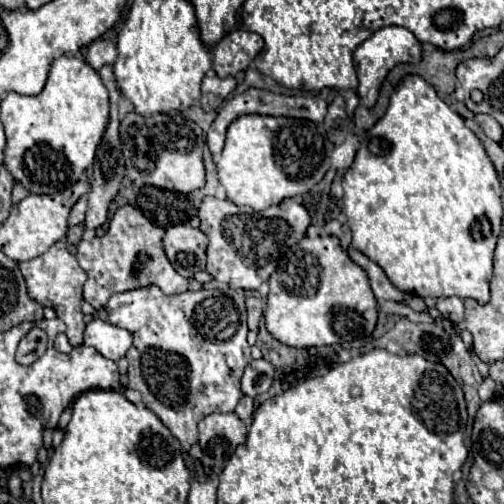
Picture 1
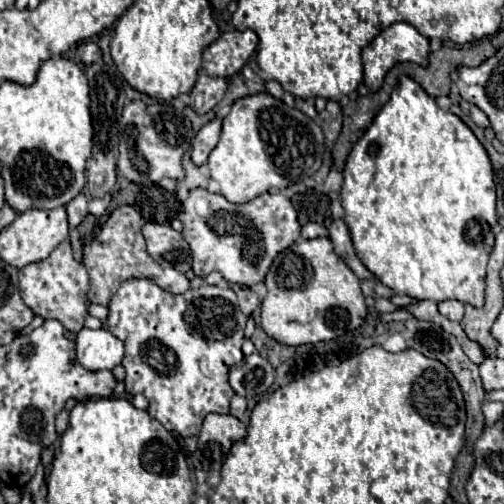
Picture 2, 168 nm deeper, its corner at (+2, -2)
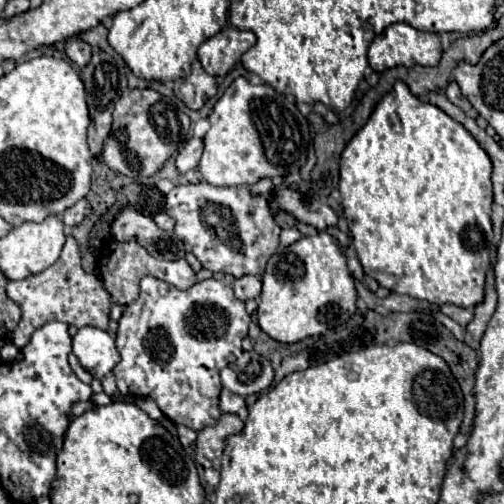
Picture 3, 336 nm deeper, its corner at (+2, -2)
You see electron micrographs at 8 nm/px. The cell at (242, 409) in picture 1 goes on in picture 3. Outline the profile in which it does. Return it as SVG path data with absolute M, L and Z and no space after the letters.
M229 389L221 391L221 411L223 413L237 413L243 407L245 407L245 399L241 395L235 395Z

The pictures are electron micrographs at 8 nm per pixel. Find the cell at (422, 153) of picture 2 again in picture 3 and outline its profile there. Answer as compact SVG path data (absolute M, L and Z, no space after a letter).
M397 81L393 91L387 93L379 105L375 107L373 115L365 123L365 127L349 141L345 151L341 153L341 181L339 181L339 191L341 191L341 207L343 207L343 197L345 197L345 219L353 237L353 247L357 251L359 263L363 265L365 275L373 277L381 287L389 289L391 293L401 293L409 295L415 299L429 301L433 305L443 305L443 303L453 303L465 309L473 309L479 305L485 297L485 271L489 267L489 249L493 245L493 223L491 223L491 205L493 205L493 189L491 189L491 159L487 157L485 149L467 133L467 129L451 119L445 111L439 107L421 101L415 97L407 83Z

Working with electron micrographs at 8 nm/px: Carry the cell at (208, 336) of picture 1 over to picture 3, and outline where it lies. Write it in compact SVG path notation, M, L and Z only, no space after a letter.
M155 277L141 279L139 299L125 307L117 327L115 345L119 349L121 361L113 369L113 375L117 379L119 393L151 397L165 417L193 431L215 425L215 421L219 421L221 417L219 393L223 385L219 379L219 371L235 363L243 353L241 341L247 335L249 321L251 317L245 311L245 303L235 299L229 285L223 285L215 279L195 283L191 289L185 291L175 289L173 285L167 285L165 281L159 281Z

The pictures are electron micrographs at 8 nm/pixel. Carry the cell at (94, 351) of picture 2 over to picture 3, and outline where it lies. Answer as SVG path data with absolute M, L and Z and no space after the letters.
M81 327L73 337L73 353L95 379L103 379L119 363L115 339L97 327Z

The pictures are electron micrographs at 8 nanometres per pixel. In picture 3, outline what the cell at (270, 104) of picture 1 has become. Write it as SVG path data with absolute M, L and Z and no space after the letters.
M189 139L187 145L181 149L181 153L177 155L177 169L181 173L193 171L199 165L199 157L203 153L203 139Z

